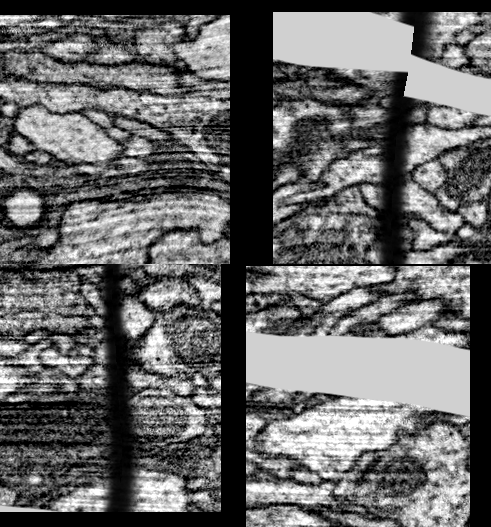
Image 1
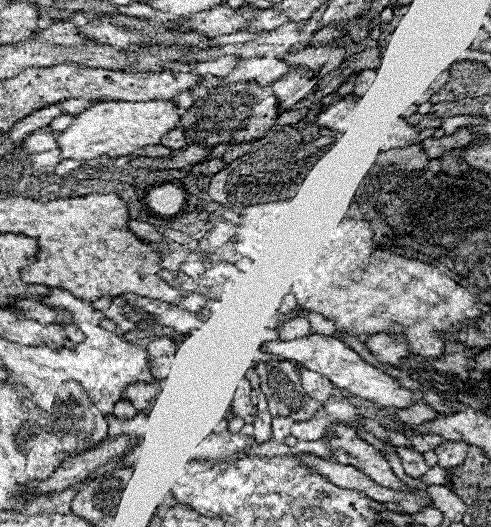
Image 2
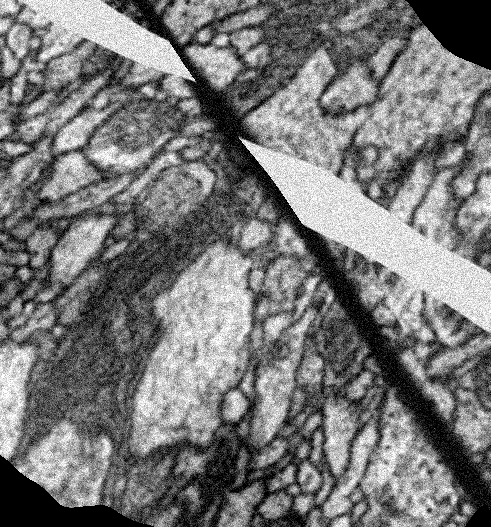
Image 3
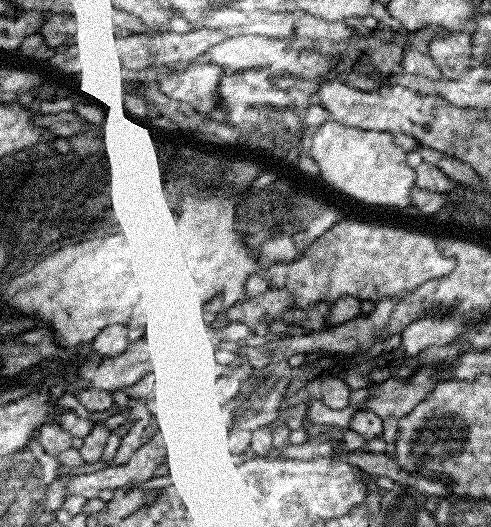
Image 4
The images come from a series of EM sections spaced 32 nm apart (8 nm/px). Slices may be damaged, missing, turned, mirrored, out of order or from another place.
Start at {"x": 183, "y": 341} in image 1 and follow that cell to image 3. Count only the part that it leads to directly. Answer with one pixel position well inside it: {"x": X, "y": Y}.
{"x": 133, "y": 133}

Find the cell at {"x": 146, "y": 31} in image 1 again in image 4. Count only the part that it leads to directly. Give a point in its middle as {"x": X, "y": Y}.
{"x": 452, "y": 56}

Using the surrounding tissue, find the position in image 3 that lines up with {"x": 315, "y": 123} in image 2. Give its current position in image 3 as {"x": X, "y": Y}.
{"x": 110, "y": 223}

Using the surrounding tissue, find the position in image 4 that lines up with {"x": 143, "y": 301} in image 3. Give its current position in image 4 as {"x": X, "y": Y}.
{"x": 176, "y": 182}

